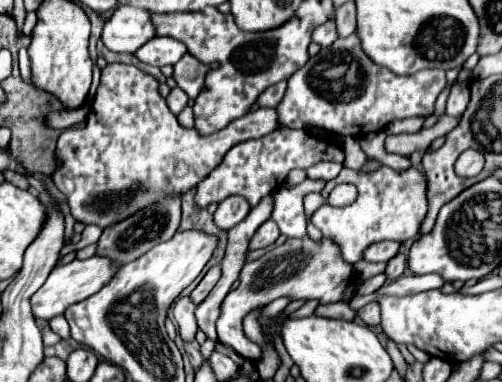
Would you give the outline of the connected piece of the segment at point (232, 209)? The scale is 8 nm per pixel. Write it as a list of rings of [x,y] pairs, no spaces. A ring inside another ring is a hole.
[[[229,196],[223,202],[219,202],[219,208],[213,214],[213,220],[221,230],[229,230],[229,228],[237,226],[249,214],[249,210],[251,208],[249,208],[247,200],[243,200],[241,196]]]

